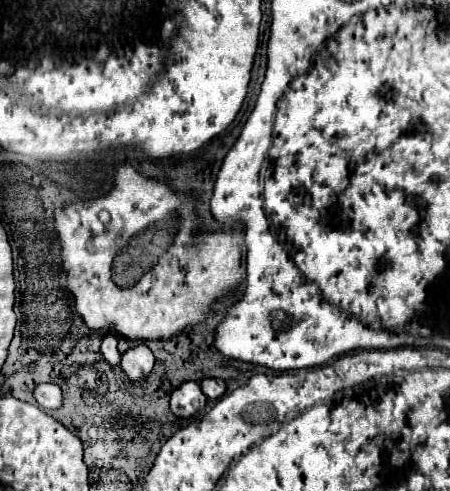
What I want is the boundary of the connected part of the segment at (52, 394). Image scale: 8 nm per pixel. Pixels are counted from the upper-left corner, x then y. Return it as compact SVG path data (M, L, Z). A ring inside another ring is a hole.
M39 384L33 392L35 400L45 410L57 410L63 404L63 392L57 384Z

